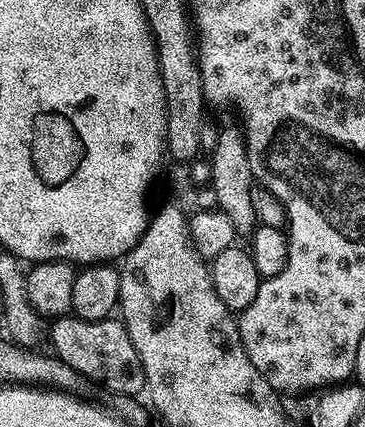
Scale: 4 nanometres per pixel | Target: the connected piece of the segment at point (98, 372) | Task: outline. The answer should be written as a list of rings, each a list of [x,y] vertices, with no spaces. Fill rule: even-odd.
[[[73,314],[59,316],[49,325],[48,338],[53,355],[57,356],[72,370],[86,377],[91,385],[103,384],[114,396],[139,395],[146,386],[144,366],[140,362],[140,354],[136,354],[136,346],[132,346],[132,338],[128,338],[128,330],[121,319],[85,320]]]

